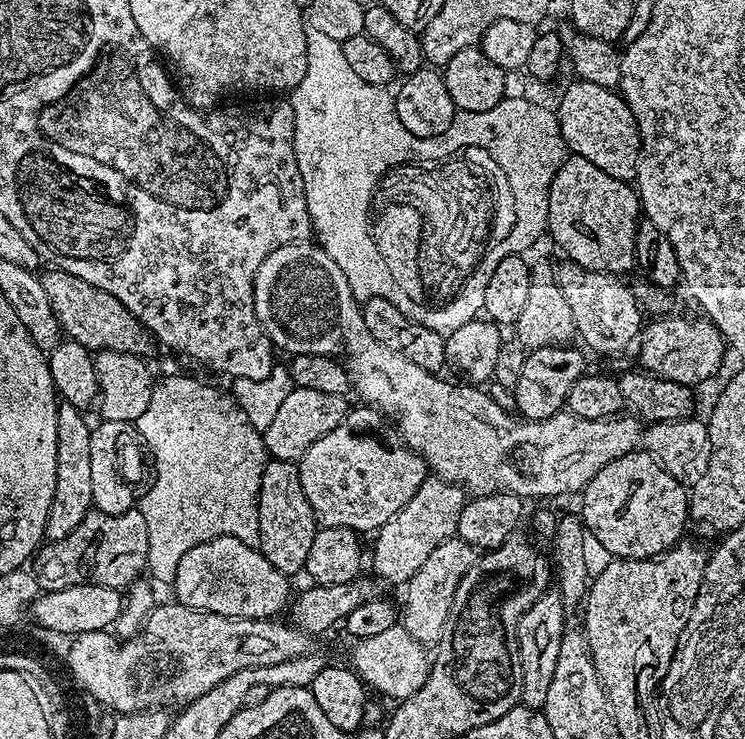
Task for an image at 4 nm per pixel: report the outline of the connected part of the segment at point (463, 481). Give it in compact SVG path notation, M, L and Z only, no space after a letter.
M311 239L295 240L280 246L265 258L256 275L256 304L268 336L277 349L285 348L292 356L348 356L346 364L354 381L354 392L364 399L361 401L389 417L392 415L403 443L417 452L437 477L463 486L472 496L495 492L512 492L521 498L568 496L571 492L580 494L598 470L627 452L637 451L641 443L642 424L635 415L621 414L606 420L591 420L563 410L543 421L517 418L498 406L483 387L468 382L451 384L448 380L439 380L441 377L437 373L427 372L422 366L410 362L410 358L390 350L390 346L378 342L378 338L366 328L361 301L352 293L352 283L346 278L342 266L330 258L323 244Z

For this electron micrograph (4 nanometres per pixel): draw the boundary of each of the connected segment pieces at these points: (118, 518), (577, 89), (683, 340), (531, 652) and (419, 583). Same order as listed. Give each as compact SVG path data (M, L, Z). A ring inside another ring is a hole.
M134 507L122 514L106 514L93 510L86 514L86 518L78 524L77 529L72 530L66 538L45 543L35 553L34 573L39 587L44 592L66 590L66 586L78 586L79 584L97 584L124 590L127 589L127 584L132 584L140 575L145 575L149 546L150 534L146 530L146 518L142 518L139 507Z
M579 78L573 81L558 107L560 132L564 135L565 145L575 155L594 162L598 170L606 170L606 174L625 182L635 181L640 170L642 145L636 119L623 95L595 82Z
M703 314L697 316L664 316L643 329L640 344L641 369L658 374L670 382L697 386L720 372L724 364L726 339L716 323Z
M549 590L543 592L522 614L516 627L516 641L518 642L518 662L522 674L522 690L520 691L520 704L525 708L543 709L546 694L550 691L550 682L554 679L554 666L558 666L558 646L564 637L566 609L560 598L559 591Z
M459 538L442 542L430 554L418 572L406 583L408 593L404 596L404 604L402 600L402 626L408 631L410 638L425 646L435 645L439 641L458 582L466 574L466 570L476 564L477 559L477 549Z

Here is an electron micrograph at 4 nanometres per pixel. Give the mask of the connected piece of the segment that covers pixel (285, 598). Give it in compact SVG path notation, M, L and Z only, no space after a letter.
M219 536L186 550L182 562L178 562L178 570L170 588L171 591L176 591L175 599L179 603L199 608L202 612L236 616L240 620L267 620L279 617L279 612L289 607L288 584L289 577L282 570L270 566L267 558L260 553L259 547L242 542L236 536Z

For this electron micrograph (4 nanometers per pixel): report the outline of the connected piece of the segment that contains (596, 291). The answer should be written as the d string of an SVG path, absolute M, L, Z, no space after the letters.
M570 267L568 277L563 277L562 287L567 294L568 301L574 310L576 318L576 331L579 339L584 339L596 352L620 352L628 348L641 335L646 319L640 313L640 304L636 296L623 284L621 277L615 272L587 272L585 268Z

